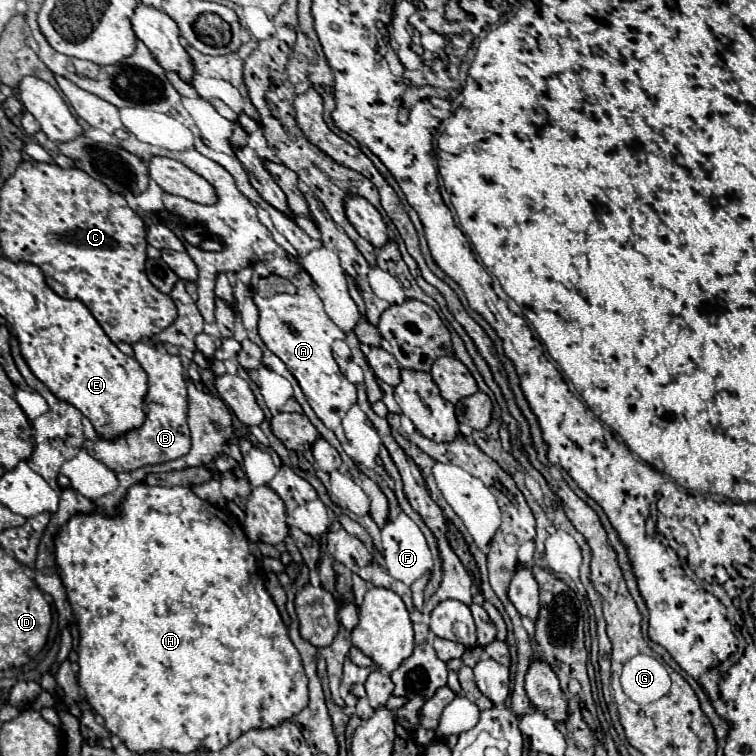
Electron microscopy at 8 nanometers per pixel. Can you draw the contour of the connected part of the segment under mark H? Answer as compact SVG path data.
M136 484L128 490L124 502L120 504L120 514L108 518L100 512L90 516L74 516L56 536L56 562L60 568L60 578L68 592L68 602L78 618L80 644L78 644L78 684L84 690L84 696L92 710L104 718L104 726L122 738L128 750L136 754L174 750L180 754L190 754L198 750L222 750L232 740L242 736L248 730L264 730L280 726L282 722L294 718L308 704L308 678L304 674L300 654L288 638L288 630L278 614L276 604L266 592L264 580L256 566L256 554L250 546L250 540L238 526L228 526L220 518L216 506L206 500L200 500L192 488L184 486L148 486Z

